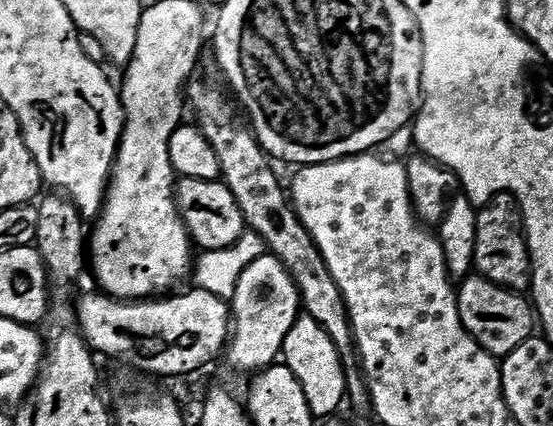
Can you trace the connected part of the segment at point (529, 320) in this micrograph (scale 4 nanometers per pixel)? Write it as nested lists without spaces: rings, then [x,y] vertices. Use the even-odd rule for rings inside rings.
[[[470,275],[460,282],[457,289],[459,319],[463,327],[489,354],[504,359],[535,333],[535,309],[520,292],[505,289],[480,275]]]

